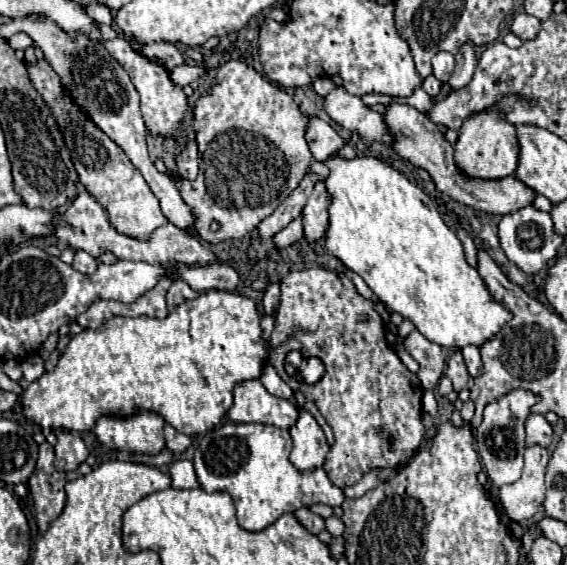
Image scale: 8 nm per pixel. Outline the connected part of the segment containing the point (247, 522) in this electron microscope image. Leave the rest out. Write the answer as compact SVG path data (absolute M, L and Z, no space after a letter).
M224 423L198 441L192 461L202 489L206 493L228 493L234 499L240 527L246 531L262 531L282 513L294 513L314 503L338 507L346 499L326 477L324 469L298 471L288 459L290 449L292 439L286 429L264 423Z

